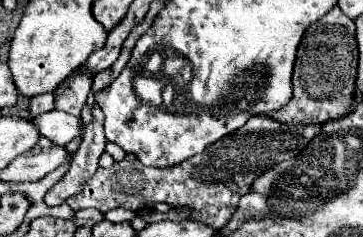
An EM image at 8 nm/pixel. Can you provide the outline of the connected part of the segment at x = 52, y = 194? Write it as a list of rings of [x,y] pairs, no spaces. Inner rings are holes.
[[[99,105],[93,107],[93,115],[95,115],[95,121],[85,127],[83,141],[71,159],[69,171],[45,195],[45,203],[49,207],[61,205],[61,203],[65,203],[67,197],[77,195],[81,191],[83,183],[87,183],[87,179],[91,179],[91,175],[95,175],[95,171],[99,167],[97,161],[99,161],[101,153],[105,151],[105,143],[107,143],[105,133],[103,133],[103,111],[99,109]]]

